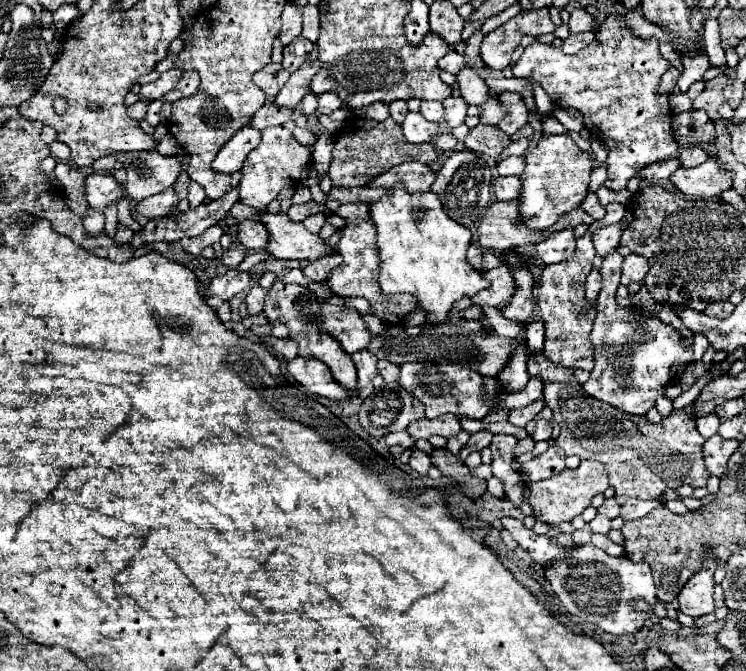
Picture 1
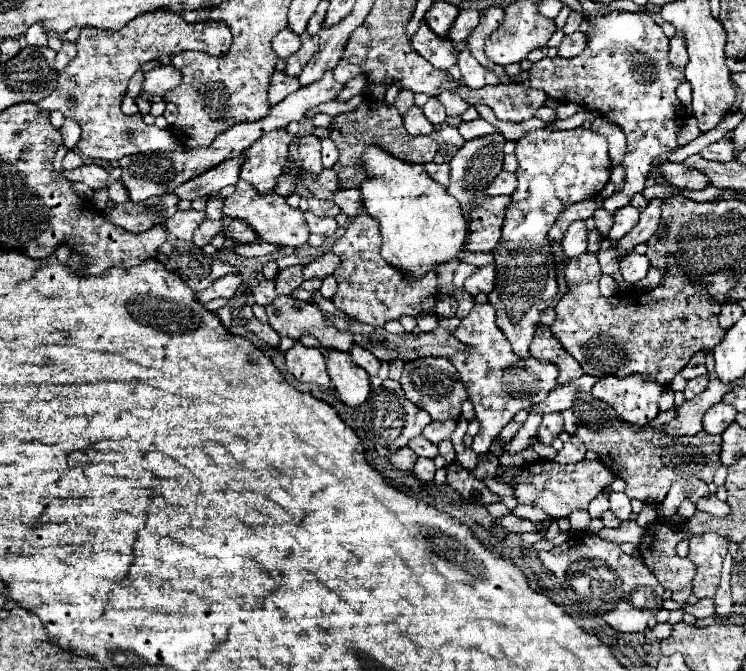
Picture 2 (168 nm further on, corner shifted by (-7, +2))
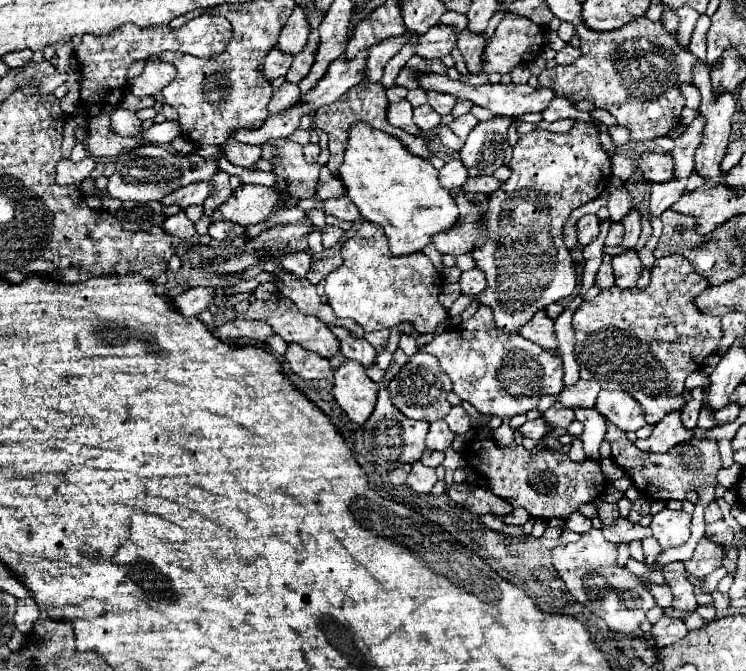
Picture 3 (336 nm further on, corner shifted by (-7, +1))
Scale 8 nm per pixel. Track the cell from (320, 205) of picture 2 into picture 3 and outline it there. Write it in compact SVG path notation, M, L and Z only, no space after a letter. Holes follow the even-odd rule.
M343 195L339 199L327 199L327 201L321 201L323 205L323 211L337 217L337 219L343 219L343 221L357 221L359 219L359 209L355 209L355 203Z

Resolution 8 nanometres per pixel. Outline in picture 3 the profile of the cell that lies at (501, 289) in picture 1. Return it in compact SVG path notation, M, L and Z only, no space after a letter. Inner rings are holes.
M471 269L471 271L465 271L461 275L459 285L461 285L463 293L467 293L467 295L479 295L487 287L487 279L483 277L481 269Z

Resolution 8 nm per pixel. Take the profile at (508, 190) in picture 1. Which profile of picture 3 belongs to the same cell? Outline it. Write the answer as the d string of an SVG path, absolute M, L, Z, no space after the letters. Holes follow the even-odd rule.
M477 177L477 179L467 179L461 189L467 193L485 193L491 195L495 189L499 189L501 181L497 177Z

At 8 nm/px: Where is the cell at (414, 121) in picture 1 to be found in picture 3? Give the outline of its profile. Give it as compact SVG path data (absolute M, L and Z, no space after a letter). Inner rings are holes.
M399 101L399 103L391 103L387 109L387 119L391 125L401 127L403 131L411 133L411 135L419 135L421 129L415 125L413 121L413 107L409 101Z

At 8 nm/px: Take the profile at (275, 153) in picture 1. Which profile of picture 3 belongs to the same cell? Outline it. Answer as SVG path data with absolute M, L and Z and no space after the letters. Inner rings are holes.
M227 141L227 145L223 145L225 157L239 167L245 169L255 169L257 161L261 159L261 147L255 145L245 145L245 143L237 143L237 141Z

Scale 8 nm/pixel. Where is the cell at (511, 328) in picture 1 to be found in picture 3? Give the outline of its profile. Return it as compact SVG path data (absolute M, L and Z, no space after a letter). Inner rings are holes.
M461 294L459 298L454 302L451 308L448 310L448 315L451 318L455 317L458 318L461 316L463 311L475 300L478 300L478 296L476 295L465 295Z

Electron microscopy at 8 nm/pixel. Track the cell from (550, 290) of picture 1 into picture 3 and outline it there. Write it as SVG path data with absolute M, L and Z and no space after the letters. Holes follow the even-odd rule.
M667 255L655 261L651 283L645 289L603 289L595 299L583 301L573 313L575 331L575 357L581 367L581 379L599 381L601 389L623 389L631 393L645 409L647 423L655 425L671 411L685 405L681 393L685 389L685 377L703 367L705 359L717 351L721 341L721 319L699 311L695 305L697 293L709 287L709 281L691 269L691 263L683 255Z

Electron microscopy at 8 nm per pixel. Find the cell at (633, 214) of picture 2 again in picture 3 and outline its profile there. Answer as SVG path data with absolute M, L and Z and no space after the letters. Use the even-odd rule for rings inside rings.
M621 189L621 191L615 191L609 195L609 203L607 203L607 209L611 213L611 221L623 221L625 215L631 211L633 203L631 203L631 195Z

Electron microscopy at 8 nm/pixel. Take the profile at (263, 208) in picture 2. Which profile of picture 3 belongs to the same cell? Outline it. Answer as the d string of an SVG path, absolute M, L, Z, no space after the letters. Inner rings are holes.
M239 185L219 211L223 219L243 227L269 221L279 209L289 209L291 197L263 185Z

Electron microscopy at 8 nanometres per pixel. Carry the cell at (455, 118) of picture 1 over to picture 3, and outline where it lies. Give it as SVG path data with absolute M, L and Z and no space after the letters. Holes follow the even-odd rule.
M429 91L427 93L429 95L429 105L439 113L439 115L449 115L451 113L451 109L455 107L455 97L451 97L451 95L445 95L445 93L435 93L435 91Z

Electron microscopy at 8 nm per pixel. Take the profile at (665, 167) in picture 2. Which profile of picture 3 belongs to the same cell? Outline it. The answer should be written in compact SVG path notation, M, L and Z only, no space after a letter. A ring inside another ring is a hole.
M643 153L641 171L651 183L669 183L675 179L673 157L669 153Z

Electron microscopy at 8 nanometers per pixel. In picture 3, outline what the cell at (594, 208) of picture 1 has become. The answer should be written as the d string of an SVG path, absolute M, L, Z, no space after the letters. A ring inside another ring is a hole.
M611 223L611 229L609 229L609 235L605 239L605 245L607 247L617 247L623 239L623 225L621 223Z

